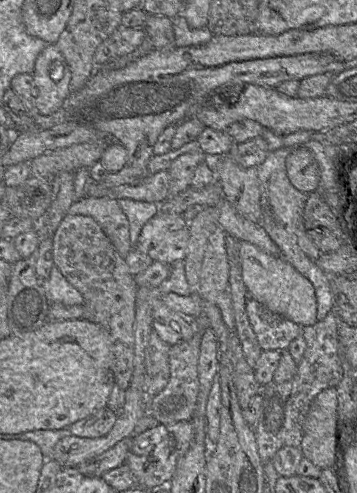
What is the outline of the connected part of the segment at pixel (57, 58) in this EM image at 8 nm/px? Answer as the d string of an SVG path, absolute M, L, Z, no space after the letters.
M49 44L38 55L32 76L37 89L38 112L41 115L56 112L71 93L71 71L55 44Z

